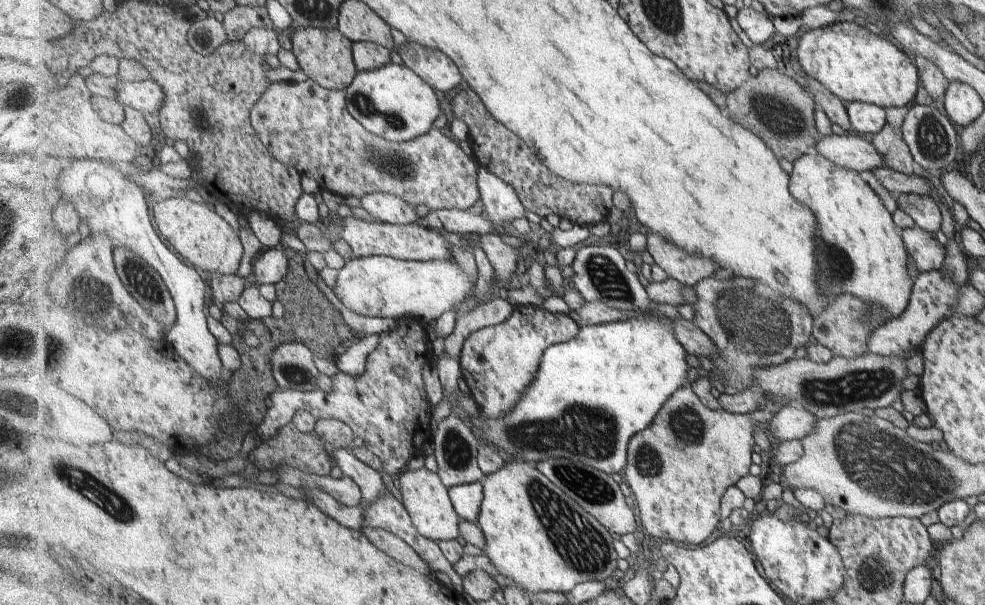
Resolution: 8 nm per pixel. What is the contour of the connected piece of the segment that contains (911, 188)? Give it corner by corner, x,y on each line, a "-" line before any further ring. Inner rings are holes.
886,167
879,168
876,172
879,184
889,192
893,200
897,200
899,194
916,194
917,196
927,196
929,185
927,178
922,178
913,174
907,176
903,173
895,172

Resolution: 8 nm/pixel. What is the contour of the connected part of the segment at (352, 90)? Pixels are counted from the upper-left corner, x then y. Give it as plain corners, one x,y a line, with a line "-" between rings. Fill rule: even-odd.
391,63
377,70
360,71
353,84
346,88
346,96
351,114
369,132
395,142
427,135
442,114
435,89
404,63

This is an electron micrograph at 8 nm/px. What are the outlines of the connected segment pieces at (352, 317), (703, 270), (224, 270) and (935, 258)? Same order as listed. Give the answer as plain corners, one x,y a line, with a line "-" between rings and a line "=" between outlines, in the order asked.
316,272
316,286
324,294
326,299
334,305
343,322
349,325
358,334
358,337
380,334
383,331
388,331
390,328
395,328
397,320
394,318
361,316
346,308
334,292
321,280
318,272
=
651,231
647,235
647,250
652,255
654,262
669,277
688,286
694,287
701,280
712,277
719,270
719,264
715,260
693,256
663,238
661,234
=
187,197
156,200
153,209
156,224
163,232
164,238
196,269
200,268
211,274
237,274
241,258
245,254
241,238
239,233
231,228
231,224
215,212
215,209
211,210
207,204
193,202
=
903,223
903,244
907,246
907,252
911,254
911,260
915,262
917,272
938,270
943,266
946,256
945,246
937,242
935,235
910,223

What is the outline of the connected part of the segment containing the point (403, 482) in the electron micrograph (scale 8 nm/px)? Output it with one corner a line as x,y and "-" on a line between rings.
423,466
415,470
403,470
399,476
400,493
402,495
402,503
405,505
407,512
415,524
415,528
435,541
442,539
459,538
459,523
462,521
450,496
449,488
447,488
443,478
439,476
439,472
430,472

